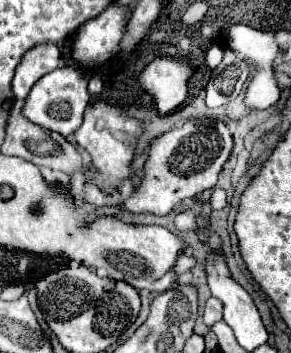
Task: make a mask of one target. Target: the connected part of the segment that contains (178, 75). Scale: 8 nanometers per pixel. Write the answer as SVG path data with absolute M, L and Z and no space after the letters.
M154 58L136 78L138 86L154 100L160 114L174 112L188 98L188 80L194 68L180 58Z

